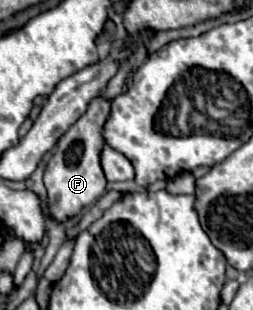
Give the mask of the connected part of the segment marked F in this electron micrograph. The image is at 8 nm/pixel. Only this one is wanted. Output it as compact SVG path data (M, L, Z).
M100 94L90 100L88 110L76 120L76 124L58 140L56 152L44 170L44 184L48 188L48 210L54 220L66 220L78 214L84 206L92 204L104 194L106 178L100 166L100 154L104 148L104 124L110 116L112 100Z

